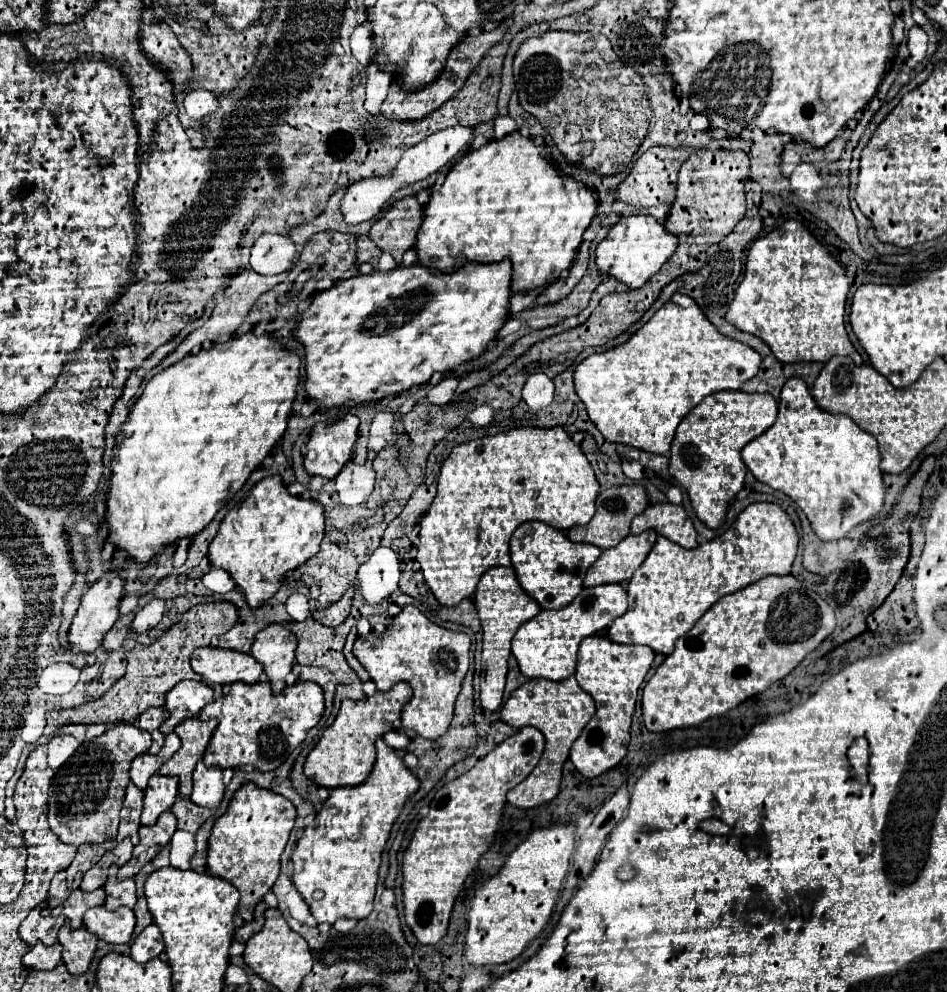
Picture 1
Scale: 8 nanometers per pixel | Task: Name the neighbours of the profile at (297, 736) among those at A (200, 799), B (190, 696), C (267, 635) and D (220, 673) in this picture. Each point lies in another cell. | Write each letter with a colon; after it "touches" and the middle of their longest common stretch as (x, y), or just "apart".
A: touches (211, 765)
B: touches (204, 706)
C: touches (272, 690)
D: touches (245, 682)

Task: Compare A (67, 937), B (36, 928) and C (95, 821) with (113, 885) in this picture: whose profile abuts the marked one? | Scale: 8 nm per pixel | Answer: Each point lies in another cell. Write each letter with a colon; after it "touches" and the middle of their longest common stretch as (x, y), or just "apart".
A: apart
B: apart
C: apart

